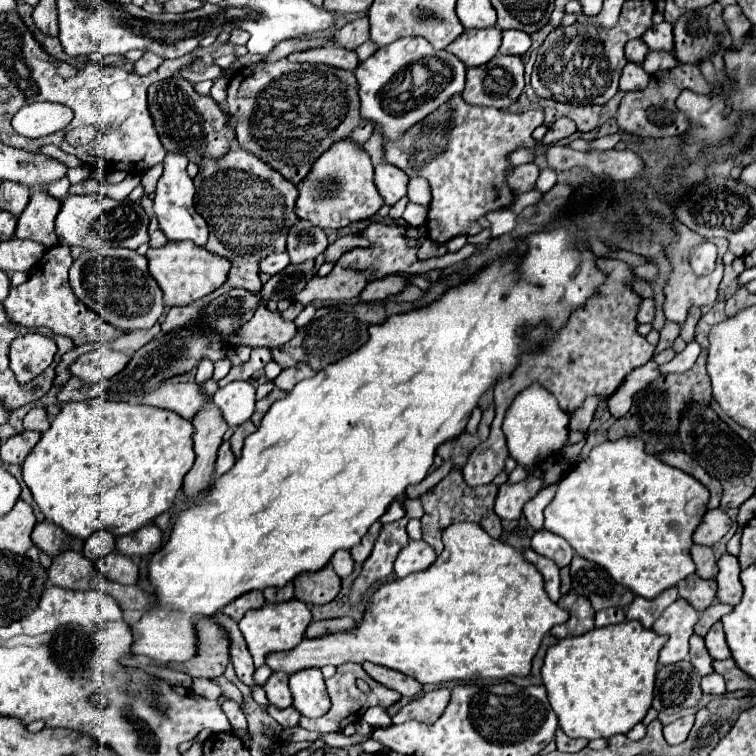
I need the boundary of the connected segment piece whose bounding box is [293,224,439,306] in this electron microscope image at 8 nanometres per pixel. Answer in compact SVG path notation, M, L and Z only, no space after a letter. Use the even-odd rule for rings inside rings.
M373 224L369 226L363 236L373 240L375 244L371 248L355 248L345 252L333 270L327 276L315 276L313 280L307 282L307 286L293 296L293 300L301 302L303 306L317 302L317 300L351 300L361 294L361 290L373 282L381 280L389 274L405 274L405 276L415 276L423 274L427 270L439 268L439 260L429 260L429 262L419 262L417 260L417 248L409 248L403 238L403 228L401 226L383 226L383 224Z

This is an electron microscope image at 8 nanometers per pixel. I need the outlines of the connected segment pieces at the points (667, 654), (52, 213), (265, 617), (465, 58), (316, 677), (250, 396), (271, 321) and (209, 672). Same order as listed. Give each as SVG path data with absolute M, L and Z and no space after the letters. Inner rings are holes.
M677 598L663 614L655 620L653 630L657 634L669 636L667 644L659 652L659 664L675 664L679 660L685 660L689 654L689 638L693 634L693 626L697 624L699 614L697 610L687 602Z
M35 190L31 194L31 200L25 208L25 212L17 218L17 238L29 238L45 248L51 248L57 244L55 236L55 216L59 214L61 200L49 196L43 190Z
M289 600L283 604L265 604L263 608L255 610L255 612L247 612L247 616L239 622L239 628L247 640L247 648L255 660L255 668L265 664L267 654L271 652L279 652L279 650L291 650L295 648L303 636L305 636L305 628L311 622L311 610L307 604L299 602L299 600Z
M485 28L485 30L465 30L455 42L447 46L451 54L455 54L465 66L481 66L487 64L501 46L501 28Z
M301 670L289 676L289 688L293 694L293 708L307 718L319 718L329 712L331 700L325 690L321 670Z
M229 382L217 390L213 402L221 408L229 426L239 426L249 420L255 410L255 386L251 382Z
M257 308L257 312L253 314L253 318L243 324L243 328L239 328L239 332L235 332L235 336L227 336L227 346L249 346L249 348L275 348L281 346L285 342L289 342L295 336L297 328L293 322L285 322L279 314L275 312L267 312L267 308Z
M201 618L197 622L197 638L199 652L193 660L185 664L173 664L173 670L181 670L191 678L207 678L215 680L223 676L229 664L229 636L223 626L217 624L215 618Z

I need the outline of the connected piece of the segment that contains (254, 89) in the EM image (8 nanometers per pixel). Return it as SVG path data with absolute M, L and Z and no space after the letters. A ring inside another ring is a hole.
M281 58L277 62L259 62L245 66L235 72L235 76L229 80L229 90L227 90L227 106L235 122L233 124L235 138L243 150L261 158L265 164L281 172L293 184L299 184L311 170L311 164L335 140L349 136L357 144L363 144L373 134L375 124L359 116L357 88L359 88L357 80L351 70L325 66L325 64L293 64L287 58Z

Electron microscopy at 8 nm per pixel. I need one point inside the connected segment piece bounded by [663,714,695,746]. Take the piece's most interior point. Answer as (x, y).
(675, 733)

